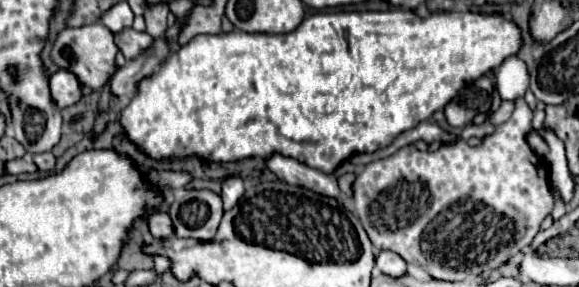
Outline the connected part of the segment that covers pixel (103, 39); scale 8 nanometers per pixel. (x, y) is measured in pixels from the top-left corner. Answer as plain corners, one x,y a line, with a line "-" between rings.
93,21
77,29
63,29
51,47
51,59
55,61
55,65
59,69
71,71
83,85
91,89
101,89
105,81
117,71
115,55
117,47
113,43
113,33
99,21

